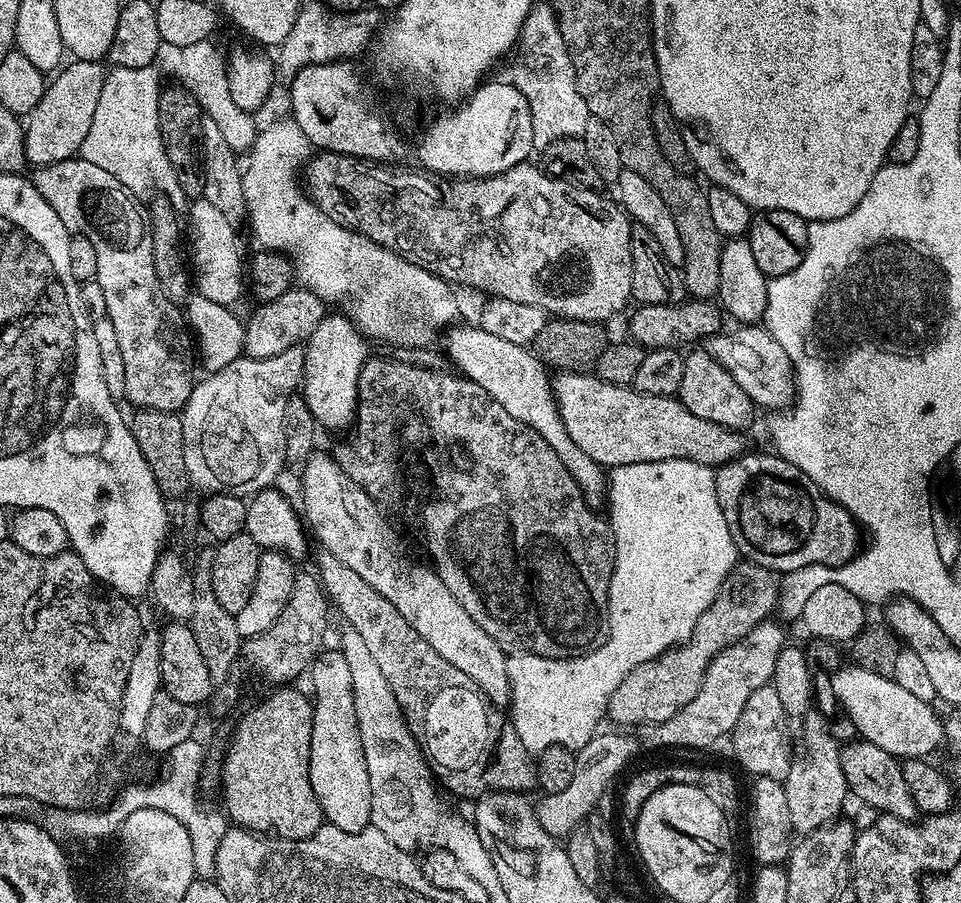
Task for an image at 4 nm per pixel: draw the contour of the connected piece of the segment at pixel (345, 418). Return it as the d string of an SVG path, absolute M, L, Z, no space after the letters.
M340 312L327 313L305 341L302 402L323 431L349 429L355 423L358 374L370 354L366 345L358 327Z

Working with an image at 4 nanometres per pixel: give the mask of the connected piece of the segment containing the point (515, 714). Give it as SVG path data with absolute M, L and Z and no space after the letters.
M689 460L638 462L611 469L606 480L607 519L616 543L616 563L608 583L608 636L592 652L569 660L547 660L521 652L508 656L508 695L512 716L510 723L518 732L526 750L539 754L557 744L578 750L590 742L605 719L608 703L618 690L618 682L642 662L650 662L667 648L688 640L706 606L714 602L730 570L738 562L736 543L726 526L716 493L716 474L707 464Z

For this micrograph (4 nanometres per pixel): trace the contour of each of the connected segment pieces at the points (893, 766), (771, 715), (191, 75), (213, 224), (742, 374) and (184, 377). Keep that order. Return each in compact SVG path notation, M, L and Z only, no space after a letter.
M855 738L840 749L842 774L848 783L848 791L857 796L864 804L877 808L877 813L885 816L897 816L900 820L915 821L918 809L910 794L910 786L906 786L903 763L890 755L882 746L874 746L874 742L863 738Z
M771 683L763 684L746 701L742 714L738 714L738 722L730 734L732 740L732 752L736 760L752 772L753 777L765 776L783 782L787 778L788 771L793 764L793 757L788 757L788 744L784 741L784 724L786 717Z
M204 40L198 44L176 46L162 42L159 48L157 63L162 69L174 74L183 87L188 88L198 98L200 108L205 117L214 121L219 131L226 138L227 145L237 154L244 154L252 147L258 133L256 116L251 112L243 112L234 104L227 86L227 61L224 54L214 44L215 41Z
M203 198L195 199L191 204L193 206L186 232L187 235L189 232L191 240L194 241L190 262L195 289L199 295L209 298L210 302L231 307L246 286L244 258L240 256L233 219L226 217L224 212Z
M736 326L733 332L726 332L708 337L706 351L742 386L753 405L787 409L794 400L794 373L786 350L763 326Z
M73 158L64 161L47 164L44 167L37 167L36 173L30 176L33 186L38 190L38 194L42 194L42 198L46 198L46 202L50 202L54 214L58 214L58 218L62 218L62 226L66 226L66 230L72 236L81 236L94 246L97 254L97 272L96 281L98 286L102 286L102 294L106 297L106 310L108 311L108 319L114 324L115 333L118 334L119 349L122 350L123 365L125 366L125 397L127 403L136 405L137 409L149 408L150 410L162 410L163 412L179 413L185 402L190 398L194 387L194 379L192 380L192 360L194 364L194 337L186 323L186 316L183 311L168 297L163 290L160 289L160 280L156 276L156 266L154 262L154 250L152 249L152 230L150 227L149 217L140 209L141 201L128 191L126 186L122 186L122 182L118 182L118 178L114 178L114 174L109 174L106 170L94 166L94 162L86 162L79 158Z

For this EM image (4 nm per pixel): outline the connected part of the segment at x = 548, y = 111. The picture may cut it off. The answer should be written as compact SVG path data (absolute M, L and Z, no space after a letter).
M533 3L520 27L520 38L514 45L511 60L510 82L530 106L533 145L543 146L566 136L583 137L586 122L590 119L588 107L582 102L582 94L578 94L574 62L566 50L566 42L562 42L562 30L558 30L551 3Z

